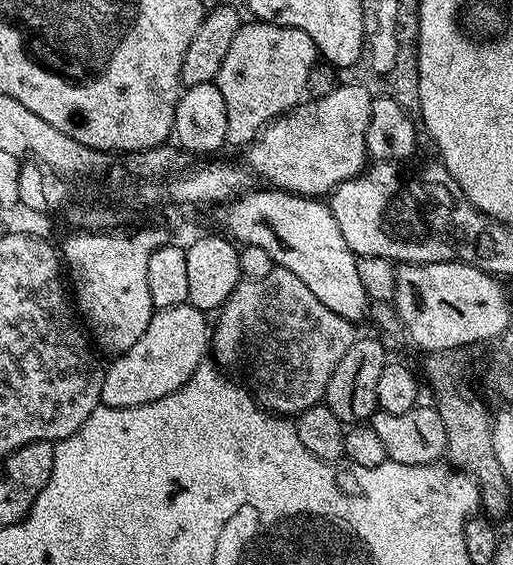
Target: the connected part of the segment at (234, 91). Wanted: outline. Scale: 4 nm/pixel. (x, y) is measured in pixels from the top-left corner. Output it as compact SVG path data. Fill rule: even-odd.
M242 22L215 80L219 93L223 93L223 105L227 105L226 144L244 148L269 123L298 106L316 63L317 47L303 29L280 27L278 23Z

